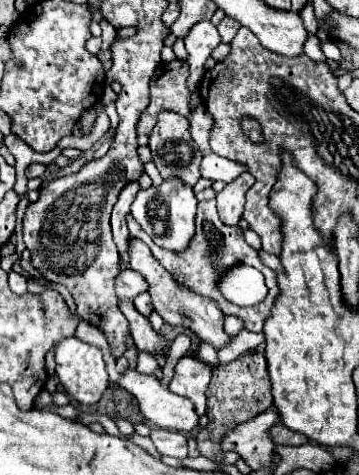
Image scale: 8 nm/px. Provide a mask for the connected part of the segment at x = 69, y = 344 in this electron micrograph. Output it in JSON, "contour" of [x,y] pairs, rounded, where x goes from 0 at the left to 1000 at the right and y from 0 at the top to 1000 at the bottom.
{"contour":[[[189,709],[173,714],[156,731],[156,789],[178,815],[178,823],[212,840],[228,853],[262,853],[279,844],[284,827],[301,815],[301,785],[290,777],[290,756],[284,756],[284,739],[262,726],[228,722],[212,709]]]}

